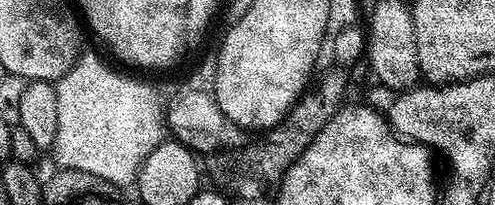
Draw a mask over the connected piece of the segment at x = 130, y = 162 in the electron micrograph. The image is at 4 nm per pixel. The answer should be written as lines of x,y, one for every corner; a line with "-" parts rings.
81,52
76,62
55,82
58,95
58,135
54,146
56,165
61,169
90,171
117,187
135,186
142,163
166,139
166,109
160,97
144,81
111,69
96,53

